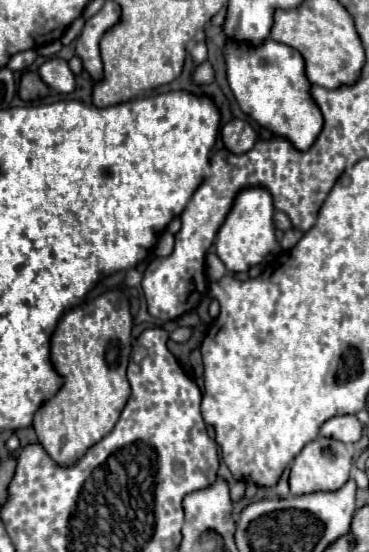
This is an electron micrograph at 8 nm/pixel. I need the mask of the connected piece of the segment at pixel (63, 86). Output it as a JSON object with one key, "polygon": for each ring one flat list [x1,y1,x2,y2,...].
{"polygon":[[55,57,55,59,45,61,39,69,39,75,57,93,73,93,75,89,75,77,65,59]]}

